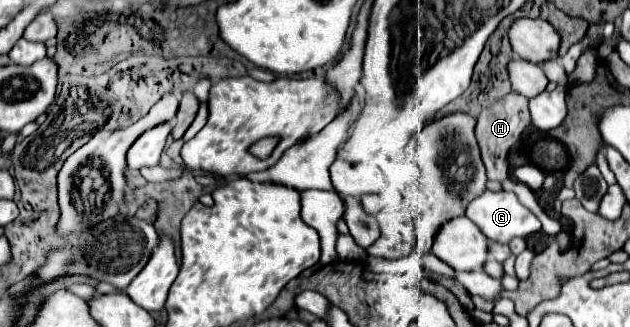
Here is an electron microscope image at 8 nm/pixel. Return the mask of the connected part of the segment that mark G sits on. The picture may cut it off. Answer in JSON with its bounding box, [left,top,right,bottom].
[466,191,542,243]

